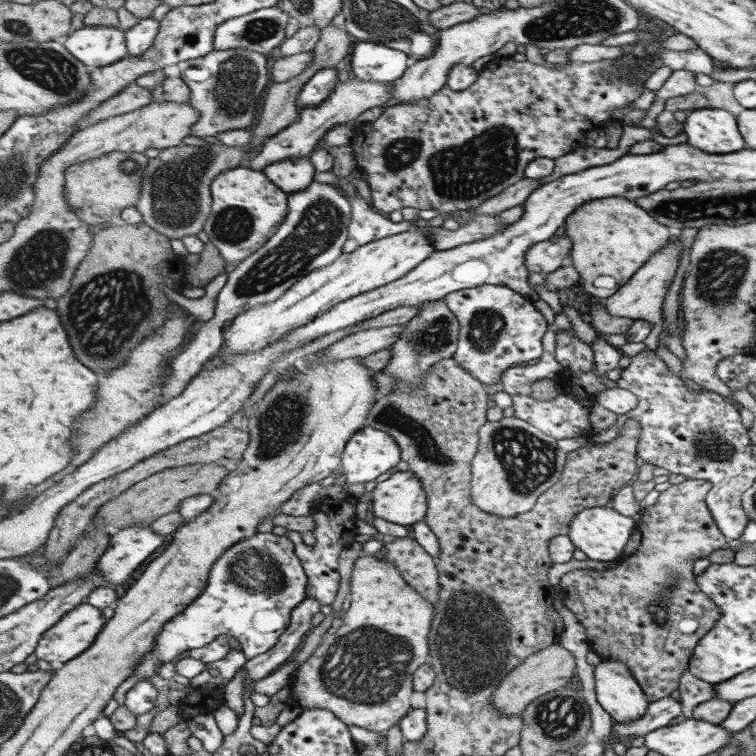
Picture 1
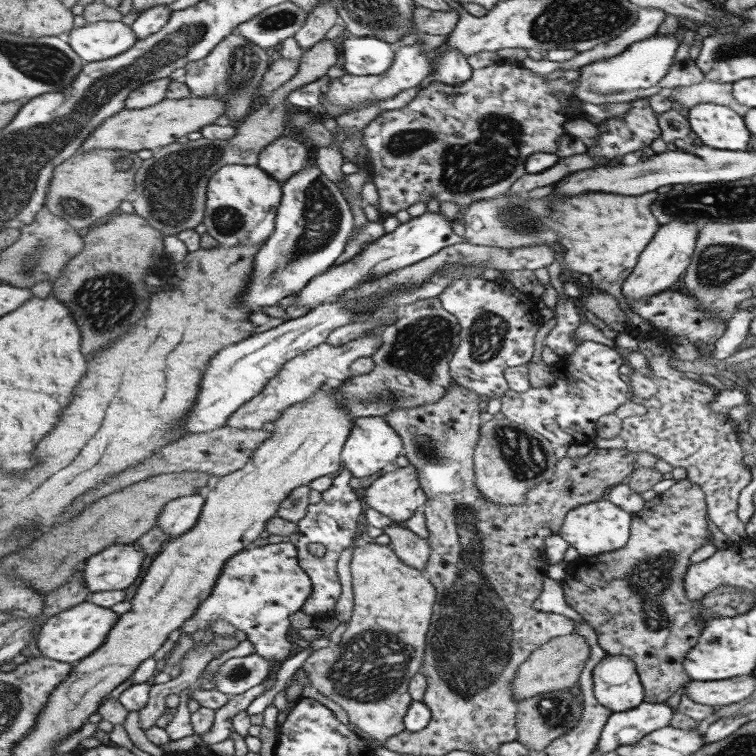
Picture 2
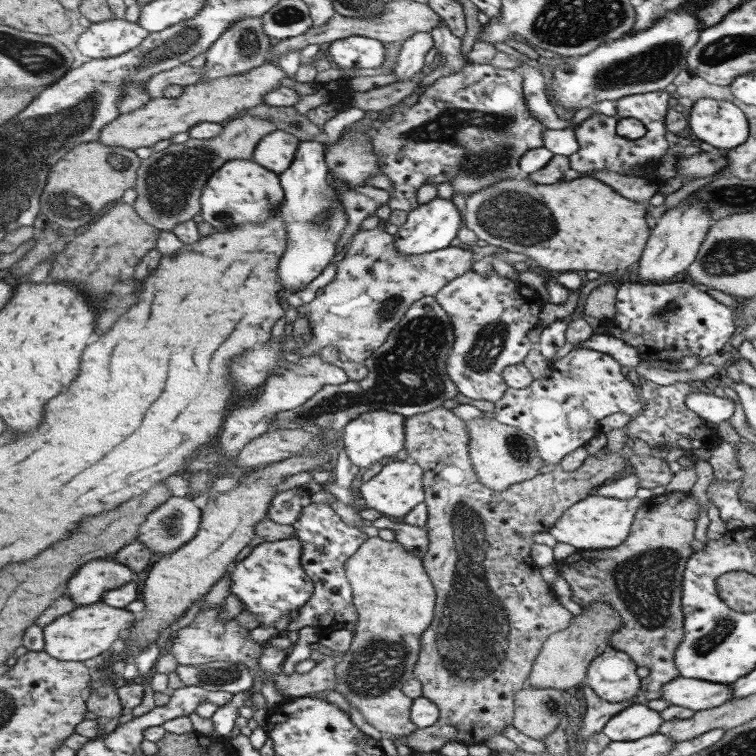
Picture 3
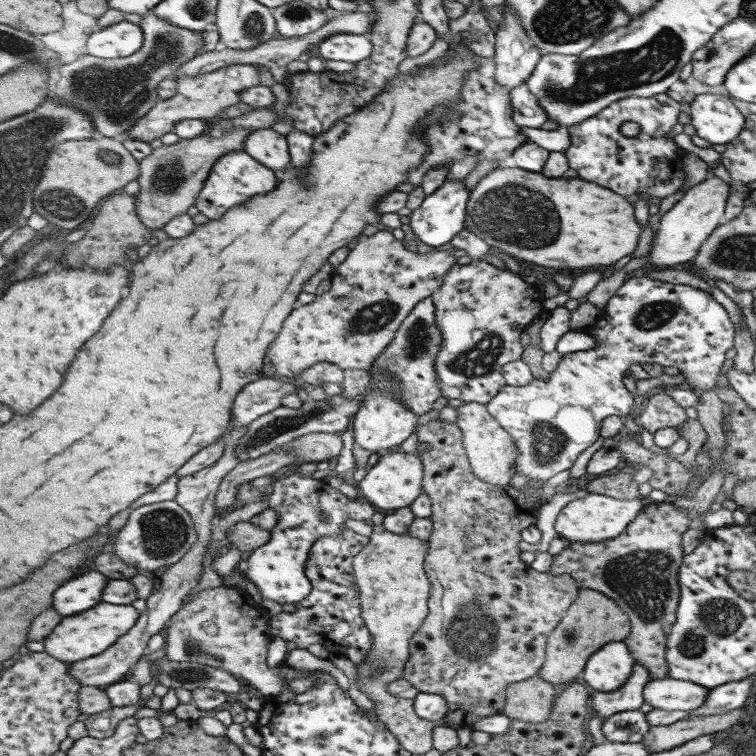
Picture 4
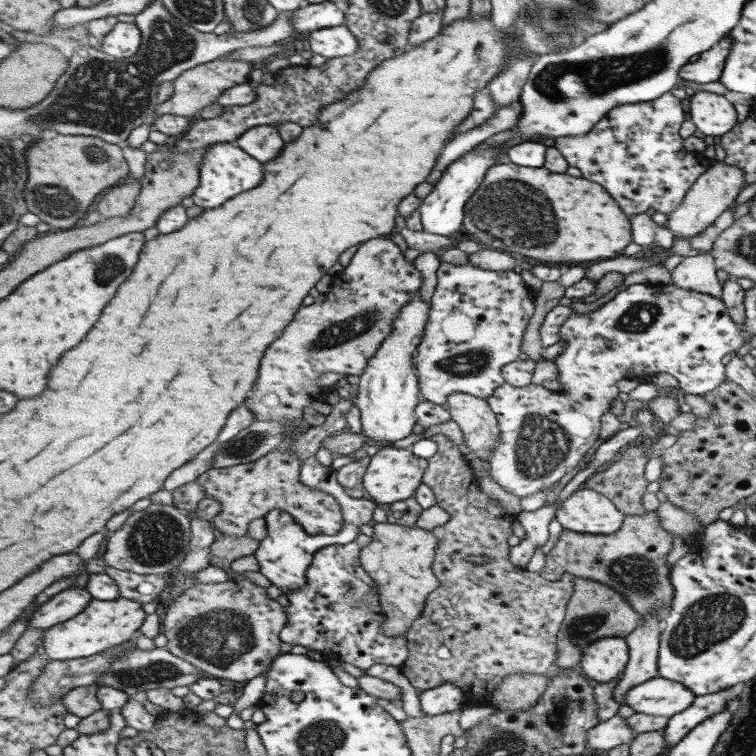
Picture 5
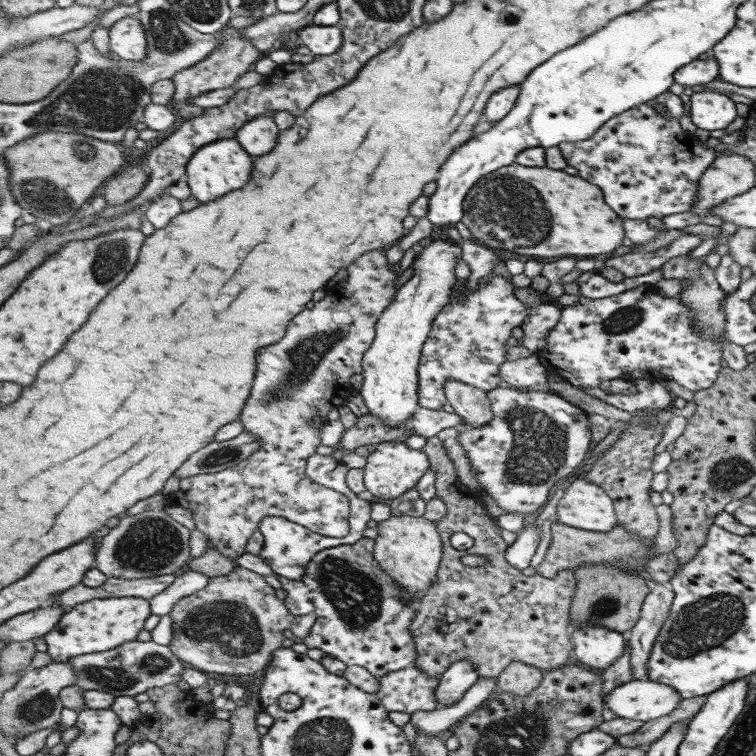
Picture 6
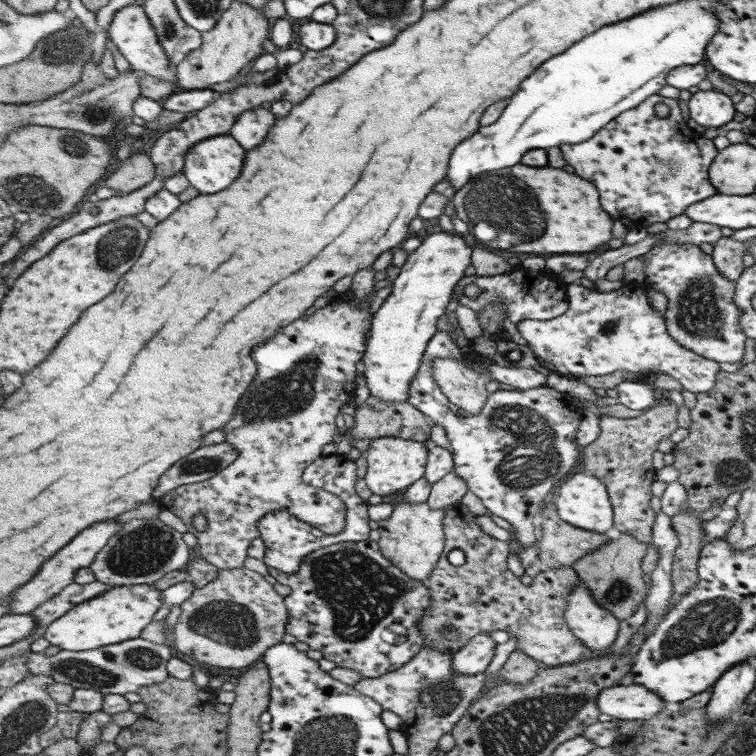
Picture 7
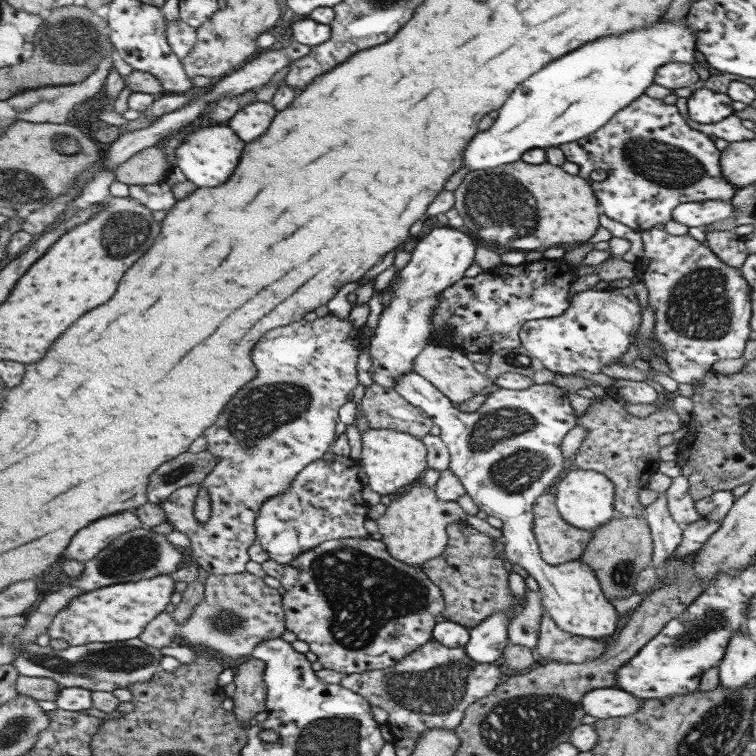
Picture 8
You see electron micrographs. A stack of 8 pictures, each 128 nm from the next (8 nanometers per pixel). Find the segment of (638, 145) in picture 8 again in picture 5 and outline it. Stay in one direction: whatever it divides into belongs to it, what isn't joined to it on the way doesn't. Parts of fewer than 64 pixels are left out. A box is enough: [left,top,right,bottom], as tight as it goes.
[551,93,711,216]

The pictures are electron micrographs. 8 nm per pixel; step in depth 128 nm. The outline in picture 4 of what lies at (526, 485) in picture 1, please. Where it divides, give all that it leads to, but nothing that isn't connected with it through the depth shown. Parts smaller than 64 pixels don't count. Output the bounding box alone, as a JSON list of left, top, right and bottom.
[456,403,521,486]

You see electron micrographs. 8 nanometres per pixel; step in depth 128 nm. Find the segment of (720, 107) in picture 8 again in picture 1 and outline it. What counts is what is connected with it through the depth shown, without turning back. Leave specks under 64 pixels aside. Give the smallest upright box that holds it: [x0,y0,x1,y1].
[682,108,743,154]

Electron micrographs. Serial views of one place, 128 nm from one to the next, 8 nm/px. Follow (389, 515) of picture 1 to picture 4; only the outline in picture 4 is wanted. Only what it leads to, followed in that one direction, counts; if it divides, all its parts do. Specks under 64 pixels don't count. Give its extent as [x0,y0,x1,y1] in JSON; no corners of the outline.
[359,452,423,511]

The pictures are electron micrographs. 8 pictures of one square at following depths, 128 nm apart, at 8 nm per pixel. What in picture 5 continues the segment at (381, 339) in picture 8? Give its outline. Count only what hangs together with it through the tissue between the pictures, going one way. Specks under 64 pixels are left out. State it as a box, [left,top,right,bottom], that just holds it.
[356,294,430,445]

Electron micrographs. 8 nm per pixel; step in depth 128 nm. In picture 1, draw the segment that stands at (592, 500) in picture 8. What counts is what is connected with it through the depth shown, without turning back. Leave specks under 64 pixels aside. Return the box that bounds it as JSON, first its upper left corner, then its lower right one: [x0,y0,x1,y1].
[568,506,635,562]

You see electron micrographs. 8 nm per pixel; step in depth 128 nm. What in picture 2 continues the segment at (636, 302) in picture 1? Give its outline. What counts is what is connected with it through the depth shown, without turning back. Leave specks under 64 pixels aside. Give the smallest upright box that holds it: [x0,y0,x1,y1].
[622,220,699,305]

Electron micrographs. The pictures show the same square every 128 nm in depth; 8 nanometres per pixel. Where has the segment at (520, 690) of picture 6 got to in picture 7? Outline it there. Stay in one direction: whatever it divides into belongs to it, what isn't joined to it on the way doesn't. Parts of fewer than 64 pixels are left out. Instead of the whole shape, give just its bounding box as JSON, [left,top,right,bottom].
[499,650,544,684]

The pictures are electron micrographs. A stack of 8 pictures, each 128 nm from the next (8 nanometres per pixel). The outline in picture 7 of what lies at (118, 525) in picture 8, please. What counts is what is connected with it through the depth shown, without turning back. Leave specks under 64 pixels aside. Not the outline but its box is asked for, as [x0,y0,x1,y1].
[11,519,123,614]

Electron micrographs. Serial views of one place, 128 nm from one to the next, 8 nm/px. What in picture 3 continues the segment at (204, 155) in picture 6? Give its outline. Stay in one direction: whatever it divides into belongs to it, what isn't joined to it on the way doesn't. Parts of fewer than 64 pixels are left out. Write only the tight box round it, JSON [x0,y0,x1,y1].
[202,158,285,232]

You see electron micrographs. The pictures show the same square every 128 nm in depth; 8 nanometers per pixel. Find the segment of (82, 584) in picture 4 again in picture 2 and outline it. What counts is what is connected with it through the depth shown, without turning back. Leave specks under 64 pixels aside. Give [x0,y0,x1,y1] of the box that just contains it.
[83,543,147,594]

